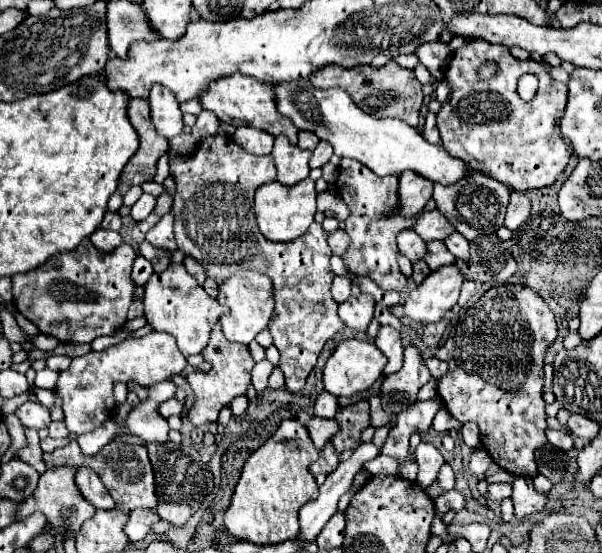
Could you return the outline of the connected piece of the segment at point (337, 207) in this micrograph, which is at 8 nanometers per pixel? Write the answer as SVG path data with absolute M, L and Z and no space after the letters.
M329 190L317 195L317 210L319 212L331 211L339 221L345 221L350 214L349 208L346 206L338 193Z

